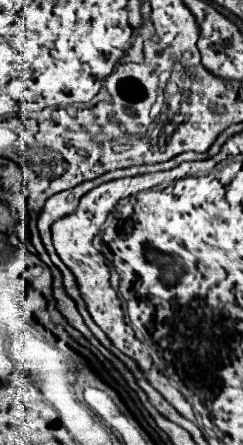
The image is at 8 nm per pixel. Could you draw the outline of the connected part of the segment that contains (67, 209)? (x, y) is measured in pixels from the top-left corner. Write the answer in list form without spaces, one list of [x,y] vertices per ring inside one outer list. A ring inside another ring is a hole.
[[[182,152],[182,154],[174,156],[172,160],[168,160],[168,162],[164,162],[164,164],[130,166],[130,168],[122,168],[122,170],[112,170],[112,172],[106,172],[106,174],[94,178],[94,180],[82,182],[82,184],[78,184],[78,186],[74,186],[74,188],[70,188],[70,190],[64,190],[64,192],[58,192],[58,194],[50,196],[50,198],[46,200],[42,212],[40,212],[40,218],[38,218],[38,230],[40,230],[44,248],[46,248],[48,256],[50,256],[50,260],[52,260],[52,264],[54,264],[56,268],[62,266],[62,260],[58,258],[58,254],[56,254],[56,250],[54,250],[54,246],[52,246],[52,240],[50,240],[50,226],[52,226],[56,220],[60,220],[60,218],[72,214],[72,212],[76,210],[76,206],[78,206],[82,194],[86,194],[88,190],[92,190],[92,188],[98,186],[98,184],[110,182],[112,178],[124,178],[124,176],[136,176],[136,174],[146,174],[146,172],[170,170],[170,168],[174,168],[174,166],[186,162],[186,160],[202,160],[202,158],[204,158],[204,156],[198,154],[198,152]]]

